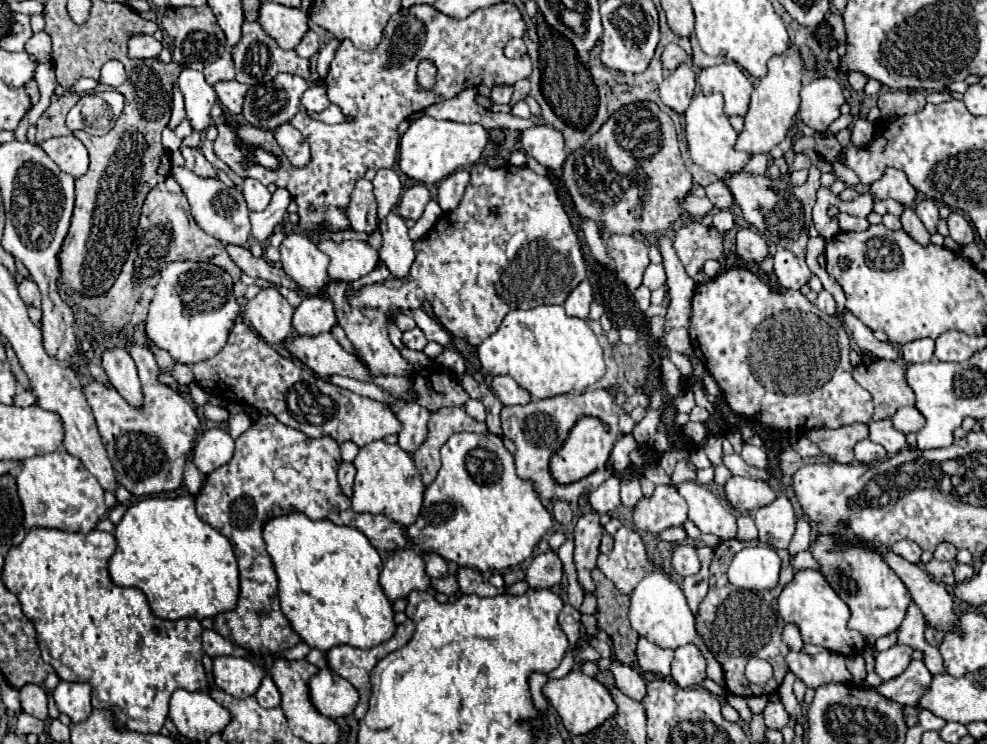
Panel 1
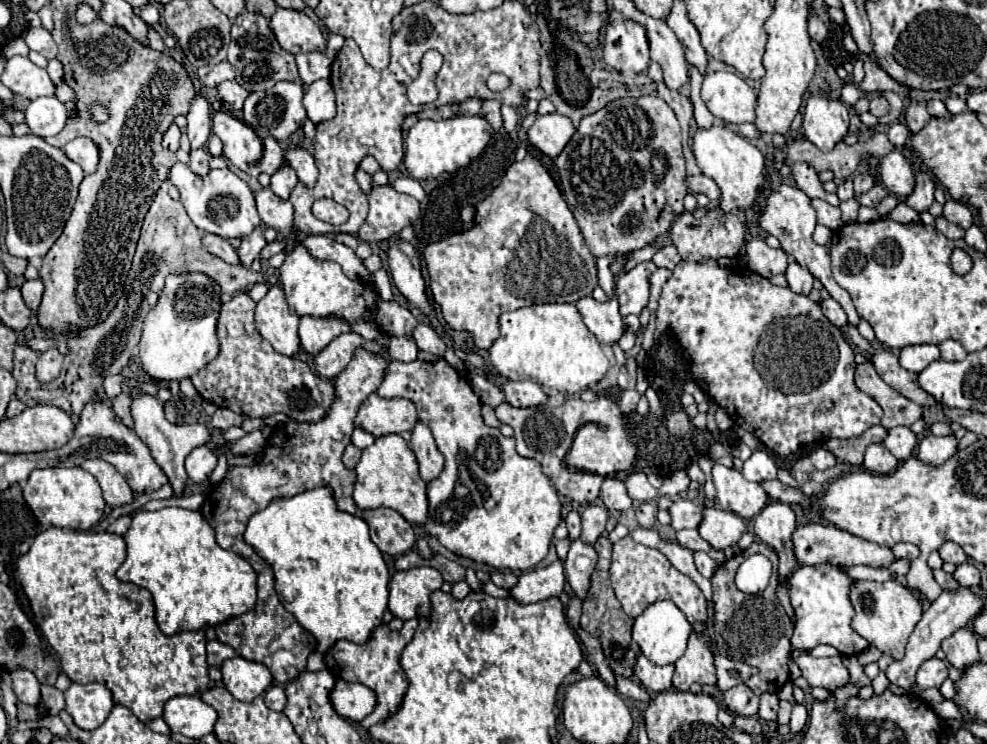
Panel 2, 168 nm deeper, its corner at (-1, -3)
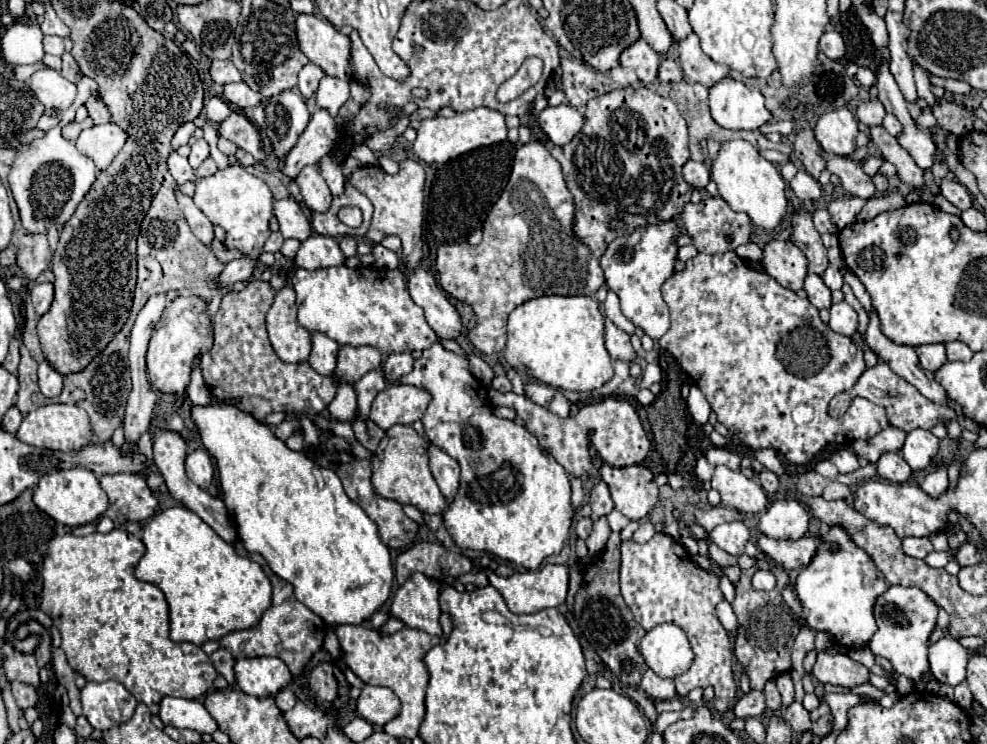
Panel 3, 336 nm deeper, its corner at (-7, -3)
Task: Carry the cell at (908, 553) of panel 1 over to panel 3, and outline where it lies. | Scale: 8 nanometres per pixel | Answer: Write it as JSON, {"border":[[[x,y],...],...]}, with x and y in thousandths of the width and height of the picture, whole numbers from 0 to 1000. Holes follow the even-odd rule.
{"border":[[[919,722],[915,724],[915,743],[921,746],[921,749],[929,749],[929,751],[935,751],[939,743],[945,741],[945,733],[939,722]]]}

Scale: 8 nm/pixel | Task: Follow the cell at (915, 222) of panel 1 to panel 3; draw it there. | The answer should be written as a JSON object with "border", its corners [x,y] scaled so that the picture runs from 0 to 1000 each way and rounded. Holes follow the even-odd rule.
{"border":[[[903,259],[903,262],[887,262],[882,265],[876,278],[872,281],[872,286],[868,289],[868,297],[876,297],[876,294],[884,294],[889,292],[891,286],[897,286],[897,284],[907,284],[907,281],[913,281],[917,278],[917,265],[909,262],[909,259]]]}

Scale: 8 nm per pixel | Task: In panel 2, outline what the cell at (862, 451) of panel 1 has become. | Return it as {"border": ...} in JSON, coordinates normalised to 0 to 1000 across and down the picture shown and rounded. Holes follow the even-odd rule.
{"border":[[[880,598],[878,609],[876,609],[876,630],[884,633],[884,636],[893,636],[899,638],[905,630],[909,630],[911,620],[895,601],[895,598]]]}

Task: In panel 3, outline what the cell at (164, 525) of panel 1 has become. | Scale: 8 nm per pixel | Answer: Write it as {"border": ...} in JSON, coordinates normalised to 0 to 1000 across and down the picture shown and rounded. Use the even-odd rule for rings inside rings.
{"border":[[[185,679],[165,684],[149,698],[143,727],[147,730],[147,746],[137,762],[137,776],[141,781],[159,786],[167,797],[171,810],[171,840],[175,862],[204,867],[212,859],[224,859],[234,848],[252,845],[260,840],[264,824],[275,813],[275,784],[266,765],[258,754],[242,749],[230,727],[226,727],[210,703],[204,700],[202,692]]]}

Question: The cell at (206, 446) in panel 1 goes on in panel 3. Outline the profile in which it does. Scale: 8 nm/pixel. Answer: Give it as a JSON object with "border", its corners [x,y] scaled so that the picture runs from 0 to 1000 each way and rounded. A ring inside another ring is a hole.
{"border":[[[200,603],[194,612],[189,612],[187,630],[189,630],[191,644],[198,652],[202,652],[204,657],[210,657],[214,652],[216,641],[218,641],[216,620],[214,620],[214,614],[212,614],[212,609],[208,603]]]}

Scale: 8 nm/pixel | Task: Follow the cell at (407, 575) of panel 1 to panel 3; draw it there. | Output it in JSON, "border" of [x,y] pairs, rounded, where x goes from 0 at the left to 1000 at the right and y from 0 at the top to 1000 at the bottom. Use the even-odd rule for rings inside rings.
{"border":[[[418,770],[400,797],[396,827],[412,843],[429,845],[435,853],[447,853],[445,840],[445,784],[429,770]]]}

